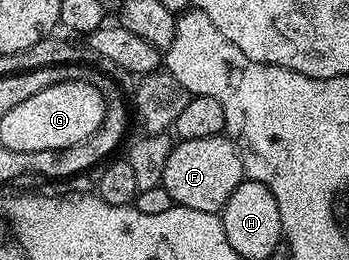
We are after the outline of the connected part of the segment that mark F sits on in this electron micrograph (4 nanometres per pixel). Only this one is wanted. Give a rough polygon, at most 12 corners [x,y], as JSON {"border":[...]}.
{"border":[[224,134],[180,140],[161,186],[215,215],[245,178]]}

